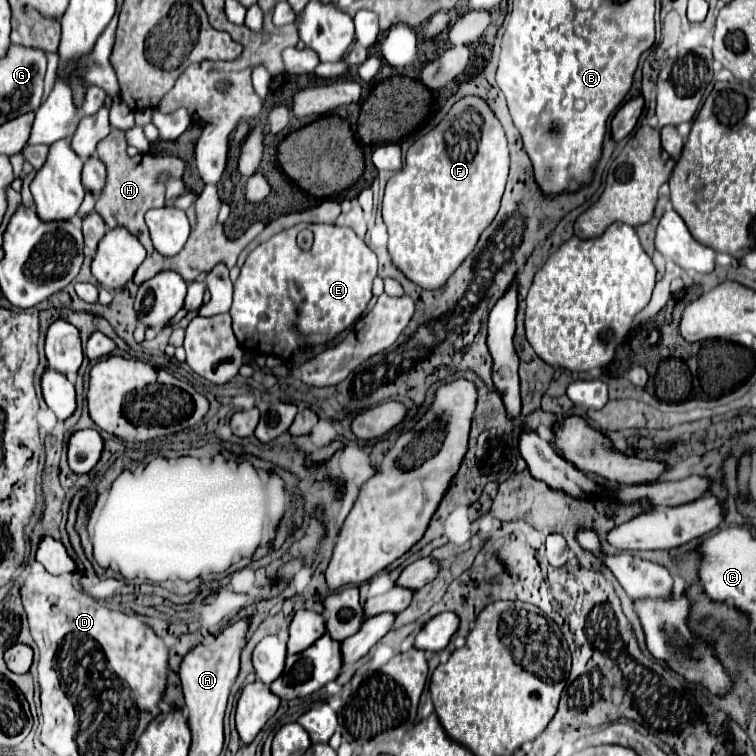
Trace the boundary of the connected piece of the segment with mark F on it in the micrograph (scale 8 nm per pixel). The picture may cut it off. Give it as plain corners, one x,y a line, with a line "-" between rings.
460,99
438,127
434,127
408,149
404,167
388,179
382,203
382,219
390,235
388,253
394,267
400,269
408,281
420,285
422,289
440,289
470,255
482,231
496,217
506,177
508,147
500,121
494,117
494,113
490,113
482,99

